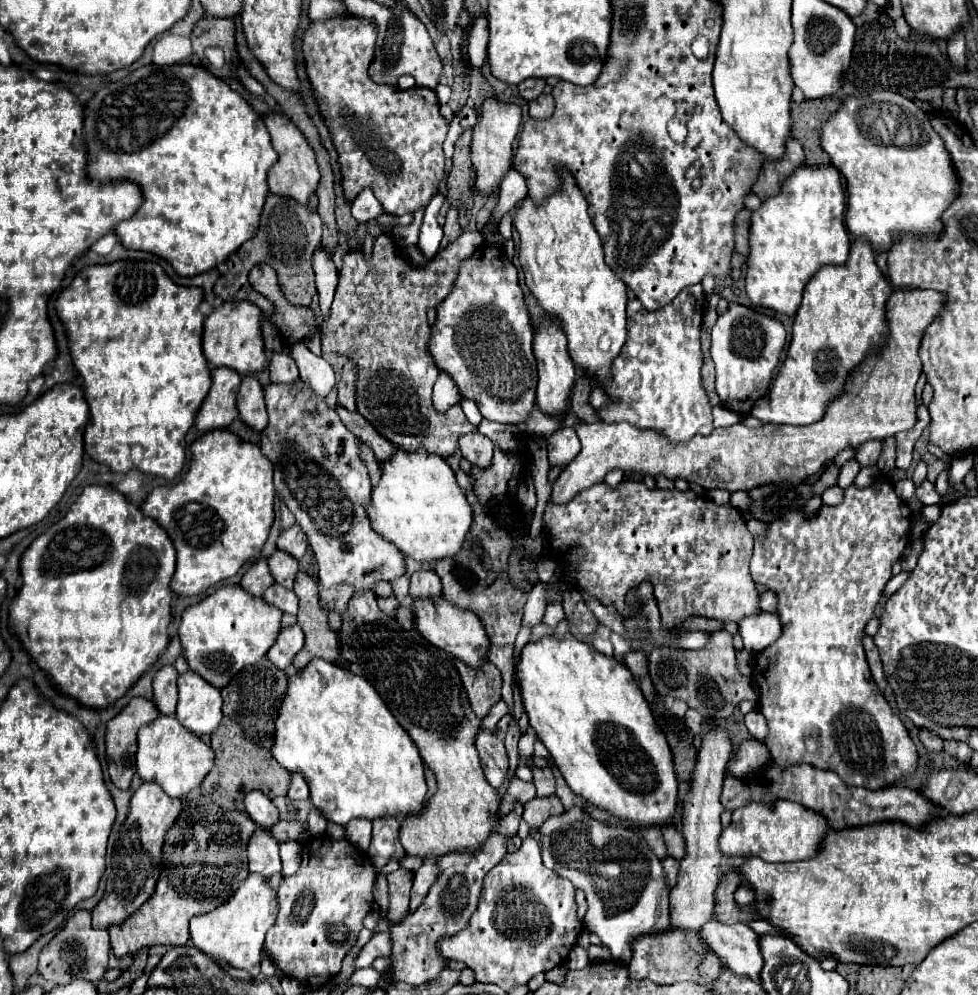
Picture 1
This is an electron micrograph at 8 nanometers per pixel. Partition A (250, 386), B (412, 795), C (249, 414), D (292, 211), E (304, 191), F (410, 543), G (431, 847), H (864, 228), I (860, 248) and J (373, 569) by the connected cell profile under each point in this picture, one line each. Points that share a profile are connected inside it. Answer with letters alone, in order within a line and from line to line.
A C
B
D
E
F
G
H
I
J

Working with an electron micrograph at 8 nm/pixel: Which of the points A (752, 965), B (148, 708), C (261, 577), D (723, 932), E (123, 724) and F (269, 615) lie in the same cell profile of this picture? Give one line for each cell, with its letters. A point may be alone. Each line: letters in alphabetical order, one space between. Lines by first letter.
A D
B E
C
F

